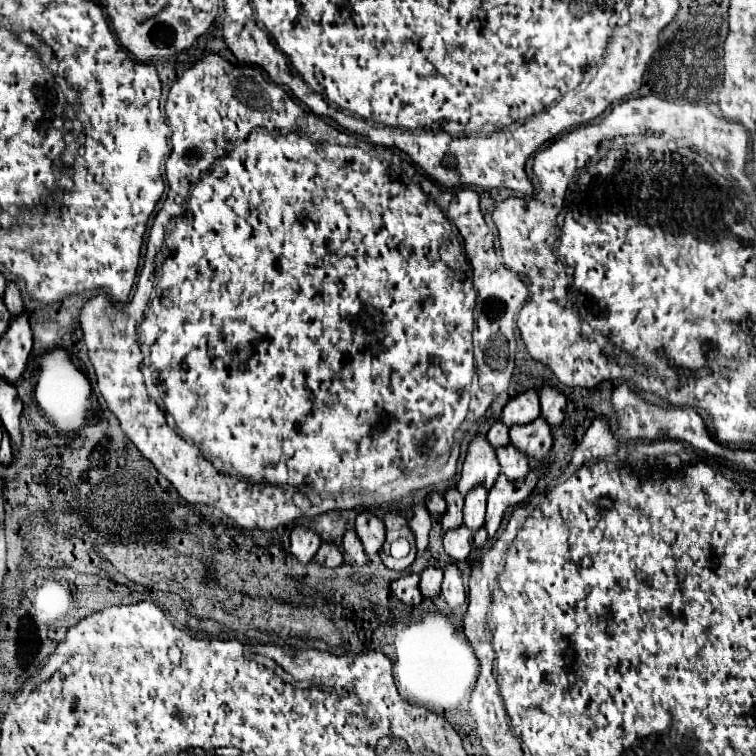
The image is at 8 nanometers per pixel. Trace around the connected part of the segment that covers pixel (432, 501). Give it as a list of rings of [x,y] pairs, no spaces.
[[[431,492],[431,494],[427,496],[427,500],[425,500],[425,506],[427,506],[427,510],[429,510],[431,516],[443,516],[447,504],[445,504],[445,500],[443,500],[441,494]]]

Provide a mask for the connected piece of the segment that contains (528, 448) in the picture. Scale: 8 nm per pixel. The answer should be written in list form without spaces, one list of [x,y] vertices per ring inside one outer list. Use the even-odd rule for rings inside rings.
[[[537,418],[527,426],[513,426],[509,430],[509,436],[511,436],[511,444],[517,450],[521,450],[521,454],[527,454],[527,458],[533,458],[537,462],[545,460],[553,446],[551,428],[543,418]]]

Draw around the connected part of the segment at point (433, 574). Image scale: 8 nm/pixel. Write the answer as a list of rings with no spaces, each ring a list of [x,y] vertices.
[[[425,568],[421,574],[421,594],[425,598],[437,598],[441,596],[441,580],[443,572],[437,568]]]

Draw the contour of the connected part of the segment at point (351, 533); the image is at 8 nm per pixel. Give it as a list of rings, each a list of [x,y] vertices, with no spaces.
[[[347,530],[345,536],[343,536],[343,552],[345,552],[345,558],[357,566],[363,566],[367,562],[367,554],[363,552],[363,546],[361,546],[361,540],[357,538],[355,530]]]

